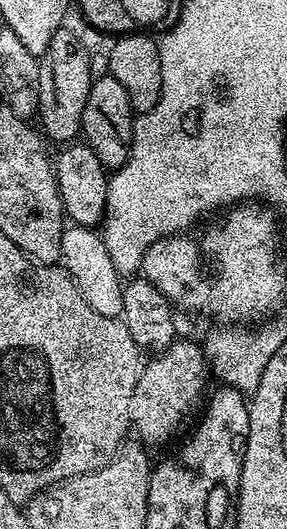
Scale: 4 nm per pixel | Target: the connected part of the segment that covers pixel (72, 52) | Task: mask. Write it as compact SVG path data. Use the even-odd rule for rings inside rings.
M64 30L53 34L49 46L39 57L39 110L37 120L41 125L42 135L48 141L71 142L80 135L83 115L85 114L85 98L89 98L93 79L90 72L90 62L91 57L85 46L78 41L73 33Z

